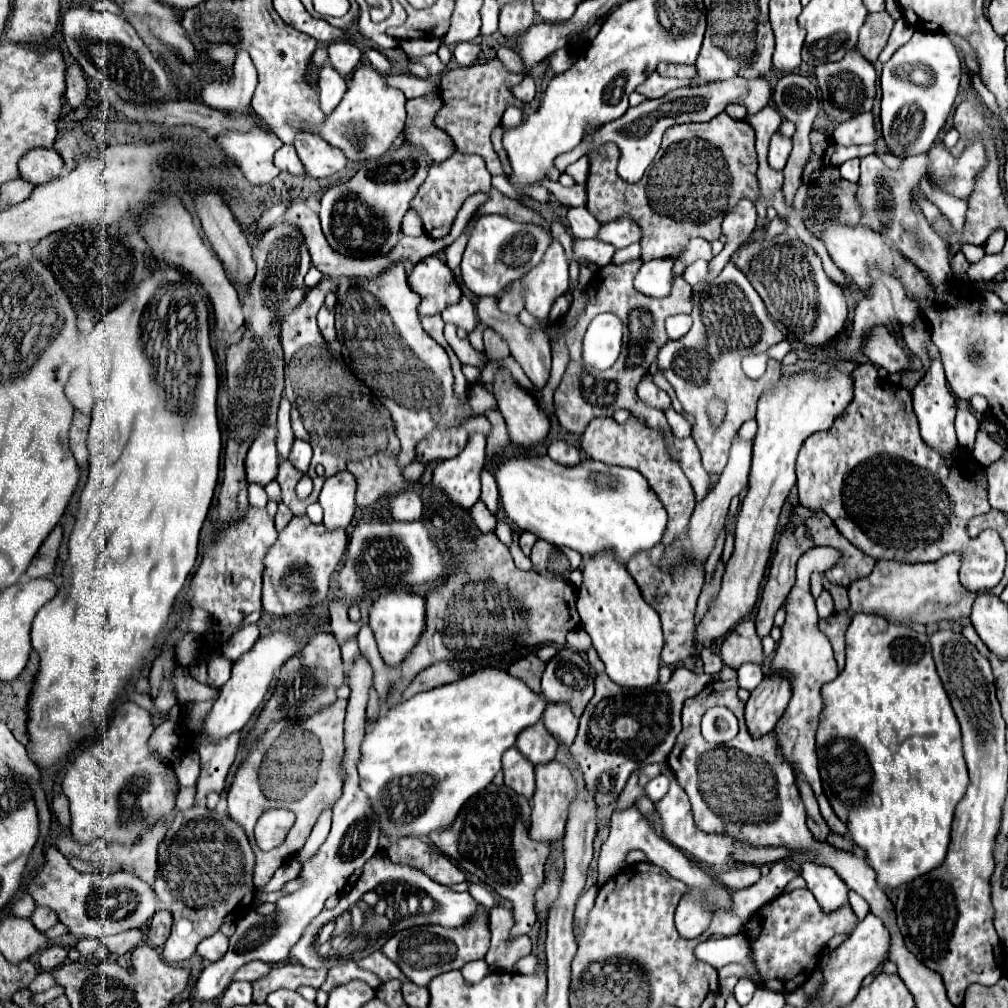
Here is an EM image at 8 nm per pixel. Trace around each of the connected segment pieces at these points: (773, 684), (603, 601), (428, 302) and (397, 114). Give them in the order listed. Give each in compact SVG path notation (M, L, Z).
M772 674L764 678L760 688L752 690L750 700L746 702L746 726L754 740L772 732L776 722L782 718L790 702L790 682L786 676Z
M592 556L582 564L584 582L578 590L578 614L582 618L582 628L590 634L592 646L596 648L600 660L606 666L606 674L624 688L648 688L658 682L660 652L664 646L664 636L660 628L660 616L642 598L636 582L628 574L626 566L614 564L612 556Z
M428 256L420 260L412 268L408 282L412 290L422 298L422 304L418 308L420 316L440 314L446 306L456 304L462 296L452 270L438 256Z
M360 66L354 70L348 92L336 110L326 116L326 122L318 126L318 134L332 146L340 148L348 160L372 160L382 156L392 142L400 136L406 122L406 96L402 90L386 84L384 76L372 66Z

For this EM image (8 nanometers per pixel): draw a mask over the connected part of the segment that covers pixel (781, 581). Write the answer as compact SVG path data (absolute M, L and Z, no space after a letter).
M790 512L788 518L786 518L786 524L784 524L784 530L780 534L780 540L778 540L778 546L776 546L776 554L770 562L770 574L768 574L768 580L766 580L766 586L764 586L764 592L762 592L762 598L760 598L760 606L758 606L758 614L756 614L756 632L760 638L764 638L766 634L770 634L772 630L772 624L774 624L774 614L778 612L778 608L784 604L786 596L790 594L794 582L796 582L796 562L798 558L810 550L814 546L812 542L812 536L808 534L806 530L806 524L802 520L796 520L796 512Z

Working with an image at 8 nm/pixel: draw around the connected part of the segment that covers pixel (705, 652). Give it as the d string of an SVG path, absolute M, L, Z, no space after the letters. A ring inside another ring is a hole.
M702 648L700 656L702 662L704 662L704 672L706 672L706 674L712 676L712 674L718 674L718 672L722 670L722 666L724 666L722 658L720 658L718 654L714 654L710 648Z

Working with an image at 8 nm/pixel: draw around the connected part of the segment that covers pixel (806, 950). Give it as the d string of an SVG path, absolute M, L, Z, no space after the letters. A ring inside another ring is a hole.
M792 890L788 894L780 894L772 902L764 904L748 922L752 960L756 960L760 984L782 994L792 992L812 976L826 942L834 934L852 932L856 924L858 920L850 906L840 908L840 912L834 914L820 912L820 906L810 890Z

